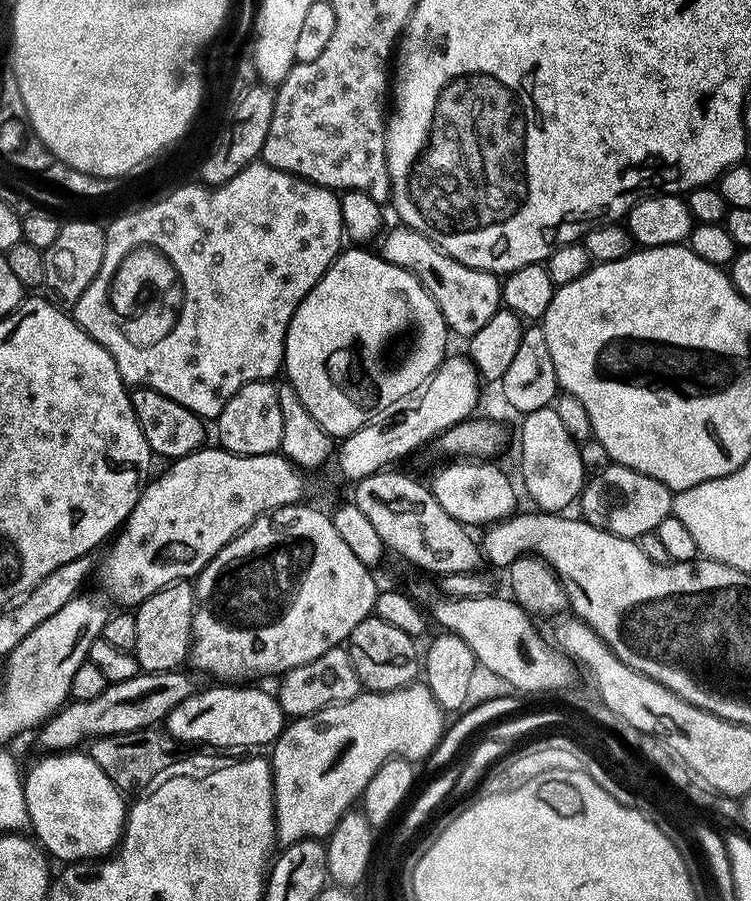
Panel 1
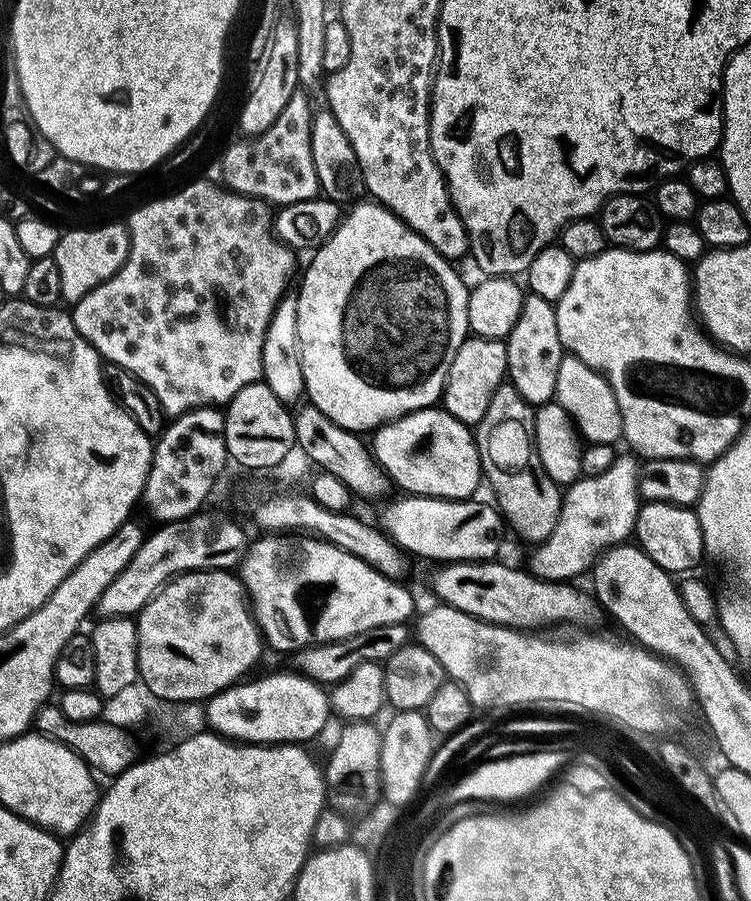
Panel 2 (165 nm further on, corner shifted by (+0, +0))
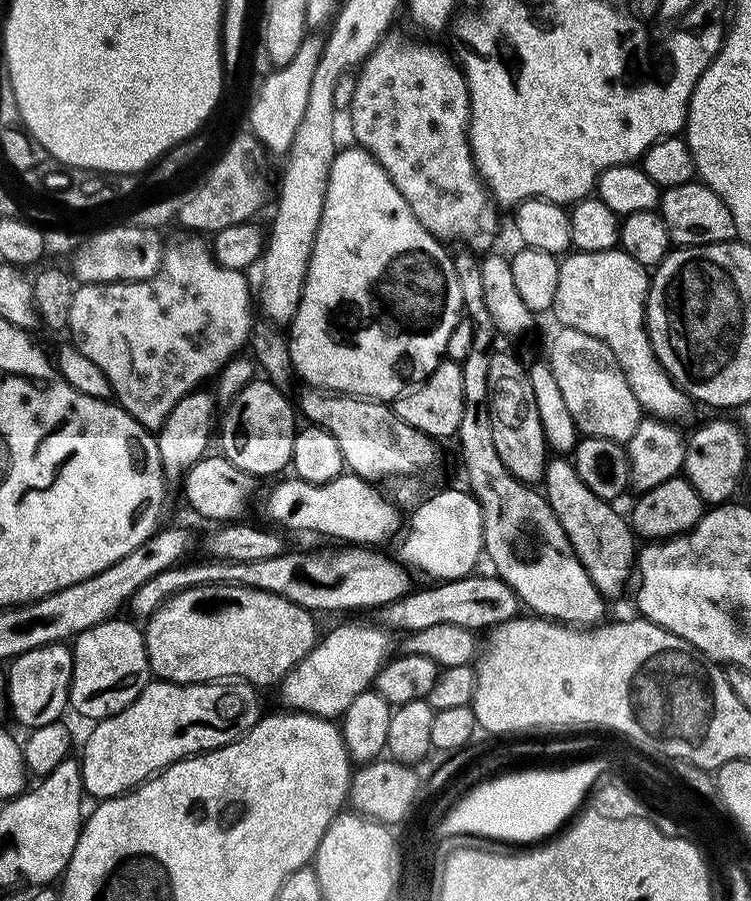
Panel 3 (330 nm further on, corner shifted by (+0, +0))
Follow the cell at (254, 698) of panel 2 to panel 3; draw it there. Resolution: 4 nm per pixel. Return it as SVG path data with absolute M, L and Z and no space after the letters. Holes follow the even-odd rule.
M344 624L330 633L325 640L323 637L317 643L316 649L279 685L278 691L284 699L283 707L294 712L302 712L306 716L316 716L319 720L336 722L343 718L346 710L354 706L354 701L375 685L376 675L390 659L388 650L392 646L392 640L387 636L389 633L381 628L371 628L368 624Z

